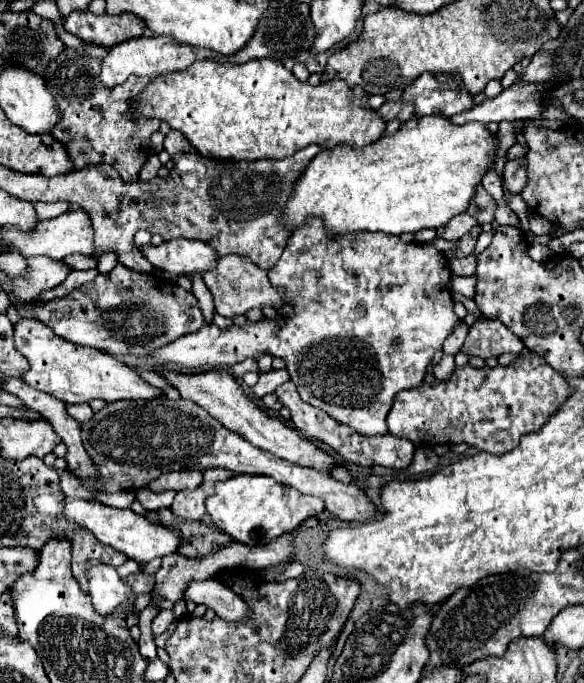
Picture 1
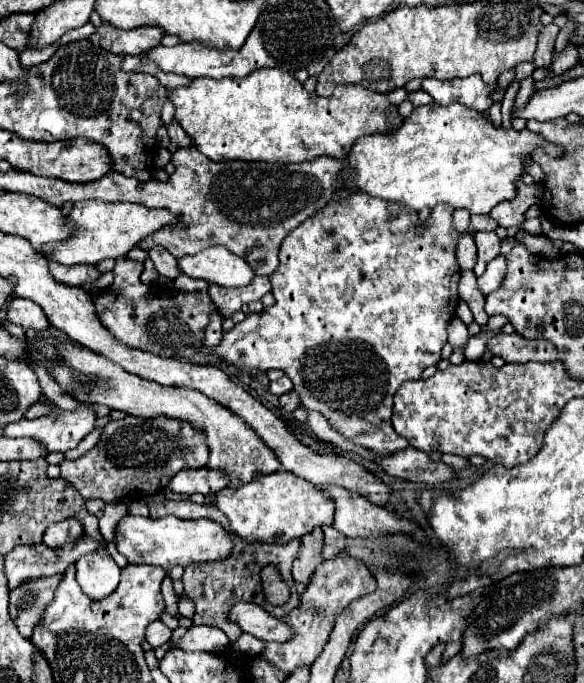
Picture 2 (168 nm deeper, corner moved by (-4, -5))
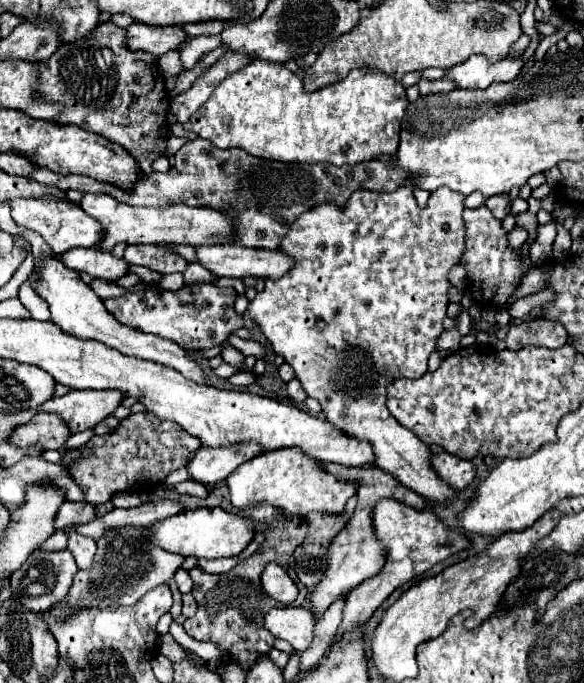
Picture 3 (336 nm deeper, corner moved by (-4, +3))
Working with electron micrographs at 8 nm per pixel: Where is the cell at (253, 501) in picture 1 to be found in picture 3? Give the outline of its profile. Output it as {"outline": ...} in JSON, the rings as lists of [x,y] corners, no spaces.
{"outline":[[[293,448],[271,450],[255,456],[241,464],[229,478],[227,488],[231,496],[231,504],[237,510],[247,510],[259,504],[271,504],[281,508],[287,514],[307,516],[309,512],[325,512],[325,514],[341,514],[345,502],[355,494],[357,486],[335,480],[333,474],[323,472],[315,466],[315,460],[301,456],[301,452]]]}

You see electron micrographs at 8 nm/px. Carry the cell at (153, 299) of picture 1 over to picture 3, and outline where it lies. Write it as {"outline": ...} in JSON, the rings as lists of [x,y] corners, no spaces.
{"outline":[[[147,284],[145,290],[105,300],[105,308],[125,326],[169,338],[181,348],[195,352],[219,346],[233,330],[243,326],[243,316],[233,310],[235,298],[237,292],[233,288],[217,288],[213,284],[185,284],[175,292],[165,292],[157,284]]]}

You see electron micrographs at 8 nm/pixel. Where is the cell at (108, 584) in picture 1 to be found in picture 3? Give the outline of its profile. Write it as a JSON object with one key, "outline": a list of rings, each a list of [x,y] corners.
{"outline":[[[73,526],[67,528],[69,532],[69,552],[75,556],[79,570],[91,570],[93,568],[93,556],[97,552],[97,542],[93,538],[85,538],[85,536],[77,536],[73,532]]]}

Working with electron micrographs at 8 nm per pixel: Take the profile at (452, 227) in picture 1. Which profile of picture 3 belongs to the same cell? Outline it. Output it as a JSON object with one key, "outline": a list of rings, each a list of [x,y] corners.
{"outline":[[[491,196],[489,200],[485,200],[485,206],[493,212],[493,216],[497,220],[503,220],[507,214],[509,214],[509,196]]]}

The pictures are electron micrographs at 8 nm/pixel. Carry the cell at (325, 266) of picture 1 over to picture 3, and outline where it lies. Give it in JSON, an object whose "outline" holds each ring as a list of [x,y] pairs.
{"outline":[[[409,184],[399,186],[395,192],[373,192],[373,190],[355,190],[349,200],[345,202],[343,208],[339,208],[333,202],[327,204],[319,204],[307,212],[303,212],[289,228],[289,232],[285,234],[283,242],[281,242],[281,252],[289,258],[295,260],[293,268],[283,274],[281,278],[273,280],[267,278],[265,280],[265,290],[257,294],[257,298],[253,302],[249,302],[247,314],[249,318],[259,326],[261,334],[267,338],[267,342],[271,344],[273,354],[283,356],[285,362],[295,370],[295,378],[301,382],[303,390],[307,392],[307,396],[315,398],[321,404],[323,416],[329,424],[333,424],[335,428],[339,428],[341,432],[345,432],[351,438],[357,440],[367,440],[373,446],[375,452],[375,466],[381,468],[383,472],[391,474],[393,478],[397,478],[403,486],[415,490],[417,494],[421,494],[423,498],[429,498],[431,502],[443,504],[445,500],[453,498],[457,492],[453,488],[449,488],[443,480],[437,478],[437,474],[433,472],[431,464],[429,464],[429,448],[405,426],[401,426],[387,410],[387,386],[395,380],[395,378],[417,378],[423,376],[427,372],[427,358],[429,354],[435,350],[437,346],[437,338],[443,332],[443,318],[447,312],[447,292],[451,288],[449,282],[449,270],[459,264],[461,254],[465,252],[465,222],[461,218],[463,212],[463,200],[465,196],[461,196],[459,192],[449,192],[449,188],[439,188],[437,192],[431,192],[429,202],[425,208],[419,208],[415,196],[413,196],[413,188]]]}

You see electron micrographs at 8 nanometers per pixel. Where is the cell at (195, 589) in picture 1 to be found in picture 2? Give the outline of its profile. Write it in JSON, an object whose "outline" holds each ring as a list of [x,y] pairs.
{"outline":[[[249,602],[235,604],[229,612],[229,620],[233,620],[243,632],[249,632],[265,642],[285,642],[293,638],[293,630],[289,628],[289,624],[273,618],[257,604]]]}

